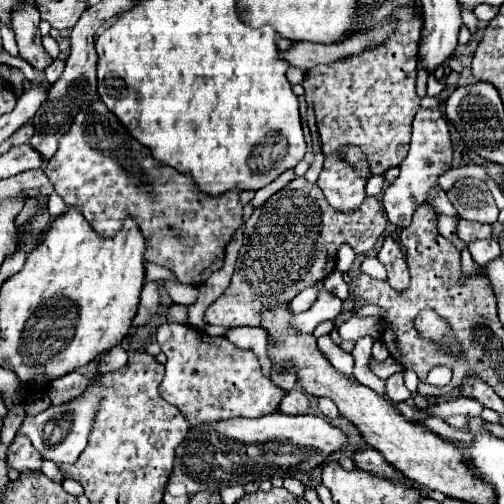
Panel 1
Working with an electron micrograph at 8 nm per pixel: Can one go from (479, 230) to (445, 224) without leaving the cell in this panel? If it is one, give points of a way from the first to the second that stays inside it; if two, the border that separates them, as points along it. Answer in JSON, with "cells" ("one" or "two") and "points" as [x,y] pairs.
{"cells":"two","points":[[459,218],[459,222],[457,223],[457,235],[459,235],[459,239],[462,239],[467,245]]}

